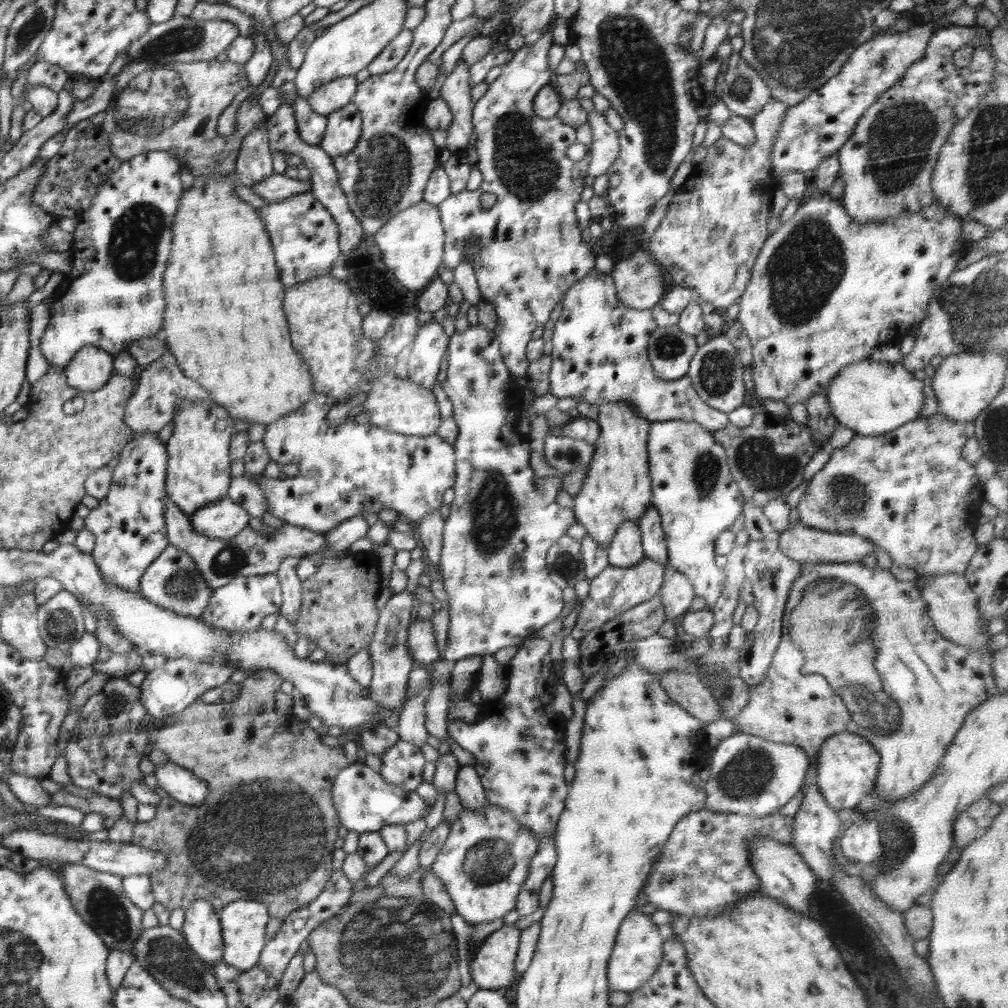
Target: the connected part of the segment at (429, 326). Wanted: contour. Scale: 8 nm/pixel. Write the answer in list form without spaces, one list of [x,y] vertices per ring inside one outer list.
[[[434,319],[420,327],[407,360],[408,379],[418,386],[431,389],[438,378],[449,340],[442,325]]]

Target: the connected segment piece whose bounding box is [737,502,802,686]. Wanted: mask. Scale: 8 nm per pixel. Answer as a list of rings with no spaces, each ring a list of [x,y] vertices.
[[[743,502],[742,516],[744,527],[748,532],[748,552],[746,552],[746,582],[742,590],[742,598],[746,604],[758,609],[758,620],[754,630],[746,634],[744,644],[739,648],[739,659],[737,661],[740,674],[738,678],[744,680],[748,686],[758,685],[764,674],[767,673],[772,657],[778,648],[782,631],[785,625],[785,604],[788,600],[788,592],[792,582],[800,576],[802,565],[799,562],[788,558],[778,547],[779,532],[771,526],[768,517],[760,507],[754,506],[752,502]]]

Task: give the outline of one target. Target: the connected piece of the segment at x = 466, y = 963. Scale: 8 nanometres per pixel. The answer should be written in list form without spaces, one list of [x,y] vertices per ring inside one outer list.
[[[456,912],[450,917],[452,919],[453,939],[456,942],[458,972],[460,972],[460,980],[462,982],[462,987],[456,991],[456,994],[462,1000],[468,1002],[468,999],[480,989],[470,977],[470,964],[482,944],[493,932],[501,930],[505,923],[503,918],[496,918],[496,920],[491,922],[472,923],[464,920]]]

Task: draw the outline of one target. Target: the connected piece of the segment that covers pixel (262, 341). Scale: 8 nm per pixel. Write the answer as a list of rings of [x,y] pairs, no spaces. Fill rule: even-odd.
[[[234,172],[198,173],[194,175],[192,187],[183,190],[179,199],[178,209],[174,215],[174,225],[172,225],[172,244],[170,254],[163,276],[163,289],[166,301],[164,316],[162,316],[162,330],[166,332],[166,345],[169,352],[176,357],[176,364],[180,370],[196,382],[200,383],[209,393],[209,398],[213,402],[222,406],[233,420],[243,419],[249,423],[264,423],[270,425],[276,422],[280,417],[286,417],[289,412],[295,412],[302,406],[306,405],[314,396],[312,388],[312,378],[308,372],[308,366],[300,360],[300,356],[296,354],[296,350],[291,343],[289,326],[282,308],[284,302],[284,284],[278,282],[279,270],[276,266],[276,257],[274,257],[274,249],[270,242],[270,235],[264,227],[262,219],[258,214],[257,208],[249,206],[243,202],[235,191],[235,185],[238,183]]]

